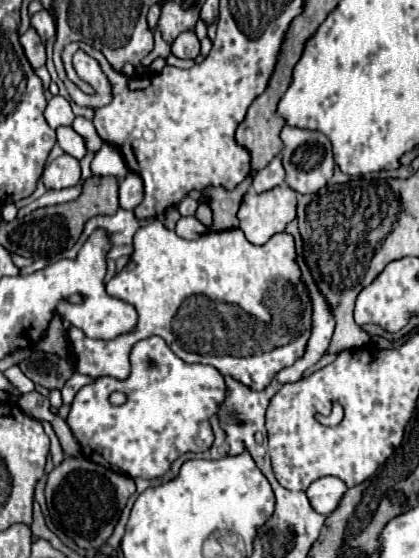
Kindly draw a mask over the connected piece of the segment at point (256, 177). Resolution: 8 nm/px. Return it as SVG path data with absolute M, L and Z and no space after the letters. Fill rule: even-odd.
M275 157L267 167L253 173L251 187L255 193L263 193L263 191L269 191L277 185L283 185L283 181L285 181L285 171L281 165L281 157Z

